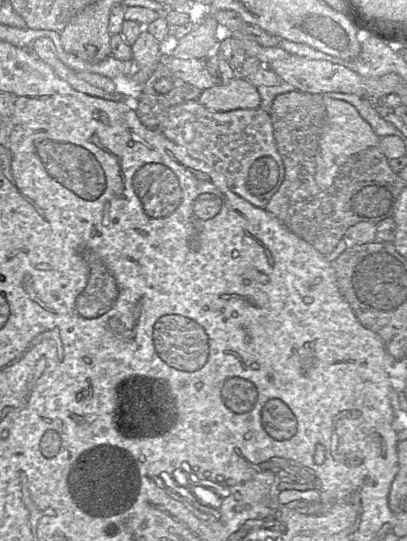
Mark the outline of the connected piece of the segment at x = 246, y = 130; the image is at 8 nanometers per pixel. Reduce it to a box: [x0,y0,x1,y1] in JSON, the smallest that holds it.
[165,100,284,208]

